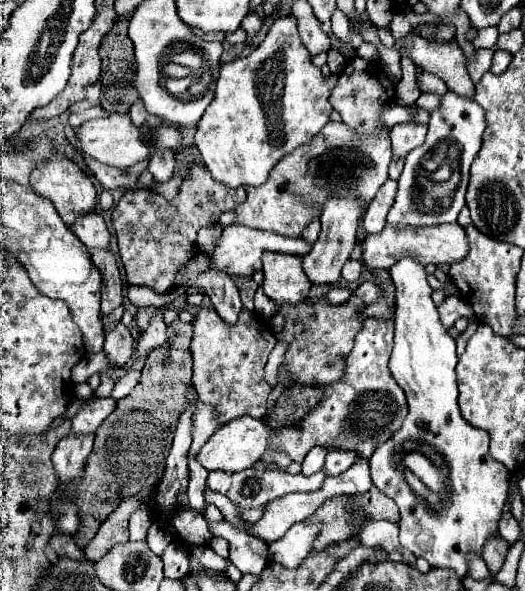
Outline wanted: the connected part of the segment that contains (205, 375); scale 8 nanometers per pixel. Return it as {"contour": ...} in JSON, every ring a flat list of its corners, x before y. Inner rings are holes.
{"contour":[[202,307,194,319,194,337,192,337,192,357,194,357,194,377,192,385,200,401,216,407,222,423,230,423,236,417,254,417,262,419,266,413,266,399,270,395,270,385,264,381,264,365,274,349,276,339,268,323,242,309,234,325,220,319,214,309]]}

